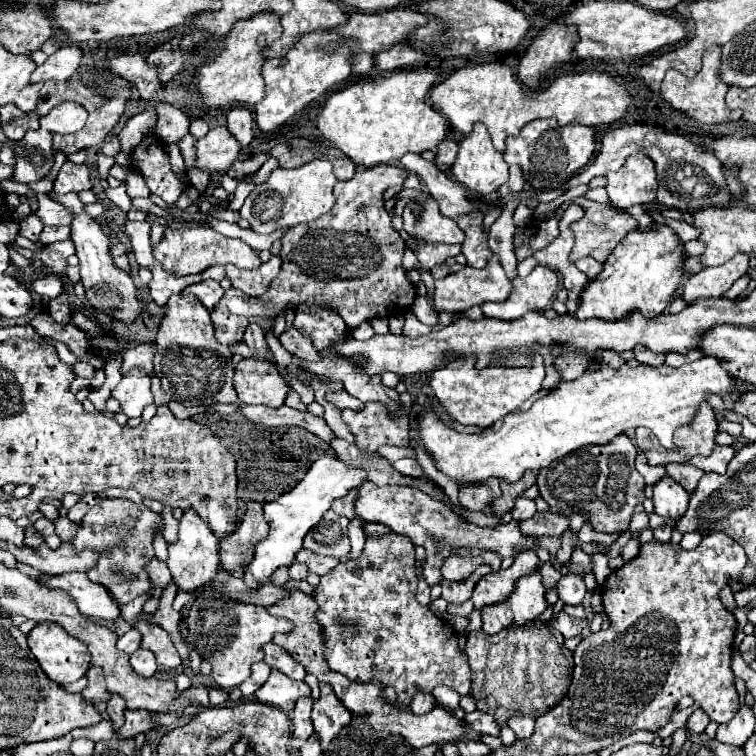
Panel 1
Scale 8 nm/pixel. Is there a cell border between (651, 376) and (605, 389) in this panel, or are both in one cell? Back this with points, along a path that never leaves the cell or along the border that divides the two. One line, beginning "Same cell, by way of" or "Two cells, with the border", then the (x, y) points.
Same cell, by way of (628, 389)

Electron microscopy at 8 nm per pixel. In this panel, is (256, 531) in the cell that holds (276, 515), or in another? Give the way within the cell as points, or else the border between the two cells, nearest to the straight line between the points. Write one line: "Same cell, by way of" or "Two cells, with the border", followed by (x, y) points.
Two cells, with the border (244, 569), (251, 562), (251, 559), (254, 557), (255, 547), (261, 541), (264, 541), (269, 534), (270, 527), (264, 516), (263, 504)

